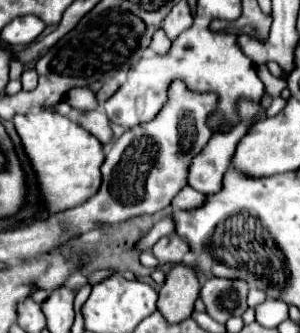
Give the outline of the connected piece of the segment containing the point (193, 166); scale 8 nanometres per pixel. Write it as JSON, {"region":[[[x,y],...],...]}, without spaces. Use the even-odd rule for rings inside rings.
{"region":[[[265,93],[261,98],[260,109],[252,119],[238,123],[234,129],[230,129],[226,133],[216,133],[210,137],[210,141],[206,143],[202,153],[198,153],[198,157],[194,157],[194,161],[190,163],[190,177],[188,177],[190,187],[194,187],[196,191],[200,191],[204,195],[220,191],[222,175],[226,173],[228,163],[232,159],[230,155],[234,155],[234,149],[236,149],[238,141],[242,139],[242,135],[248,131],[248,127],[256,121],[265,119],[265,111],[271,101],[269,94]]]}

